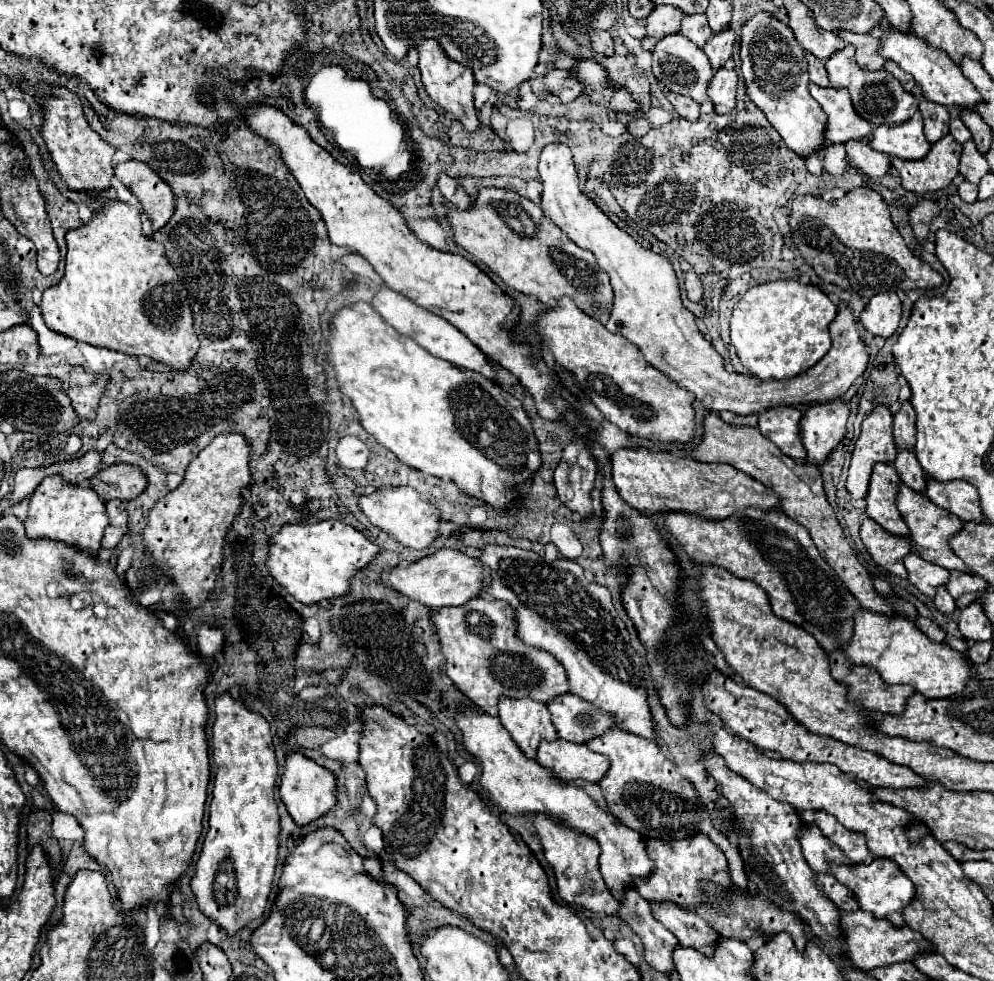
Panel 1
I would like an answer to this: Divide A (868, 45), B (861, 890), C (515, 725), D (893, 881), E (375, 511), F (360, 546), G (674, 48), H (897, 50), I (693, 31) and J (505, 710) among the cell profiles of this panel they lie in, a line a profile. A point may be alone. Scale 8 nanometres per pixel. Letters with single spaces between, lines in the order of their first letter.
A
B D
C J
E
F
G
H
I

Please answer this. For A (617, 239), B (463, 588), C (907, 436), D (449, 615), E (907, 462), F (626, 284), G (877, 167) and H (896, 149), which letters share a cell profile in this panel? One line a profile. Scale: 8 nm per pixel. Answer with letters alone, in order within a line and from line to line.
A F
B
C
D
E
G
H

